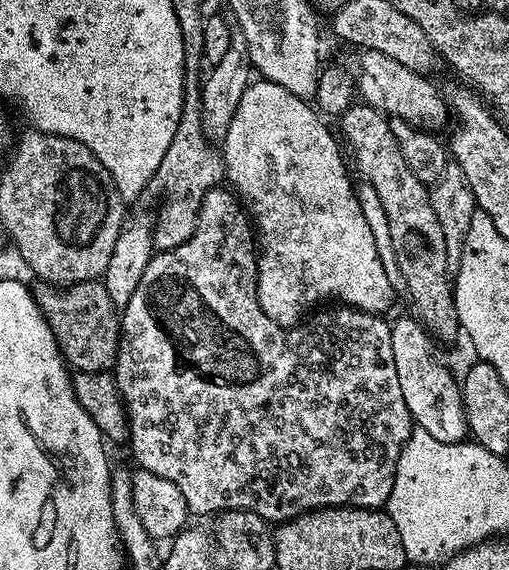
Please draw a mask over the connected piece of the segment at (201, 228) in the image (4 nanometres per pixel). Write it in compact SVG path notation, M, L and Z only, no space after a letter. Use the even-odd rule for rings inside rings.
M218 187L208 189L203 195L191 239L187 239L187 243L179 243L179 247L174 249L154 252L151 263L147 263L147 271L143 271L143 279L139 279L139 287L135 287L135 295L131 295L120 314L121 346L117 352L117 363L111 370L117 379L121 398L125 400L125 412L129 414L127 441L133 444L136 464L155 475L163 475L163 479L171 479L171 483L183 491L183 499L193 515L219 515L226 509L242 509L270 523L280 523L311 509L379 509L388 506L399 455L415 429L413 416L407 411L407 403L403 403L399 371L395 371L390 322L384 316L364 313L362 309L329 307L337 309L329 309L326 313L314 312L308 318L309 333L302 327L277 325L267 319L263 307L259 307L258 260L255 229L248 212L236 193Z

